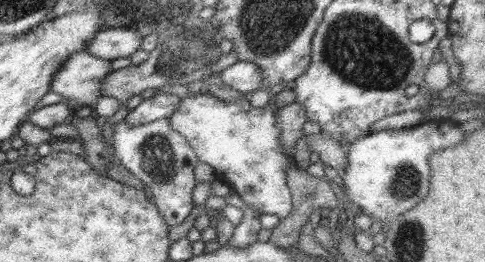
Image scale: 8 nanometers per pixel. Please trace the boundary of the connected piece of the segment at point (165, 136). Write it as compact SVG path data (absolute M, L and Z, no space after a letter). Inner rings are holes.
M124 119L118 121L113 127L111 150L117 162L122 164L130 172L130 175L134 175L138 181L142 181L142 185L146 187L150 203L156 206L160 217L162 217L167 227L178 225L186 219L190 209L194 207L191 195L197 181L194 180L192 169L194 169L198 161L193 149L186 143L186 140L168 126L168 119L156 119L151 123L141 124L132 128L128 127Z

